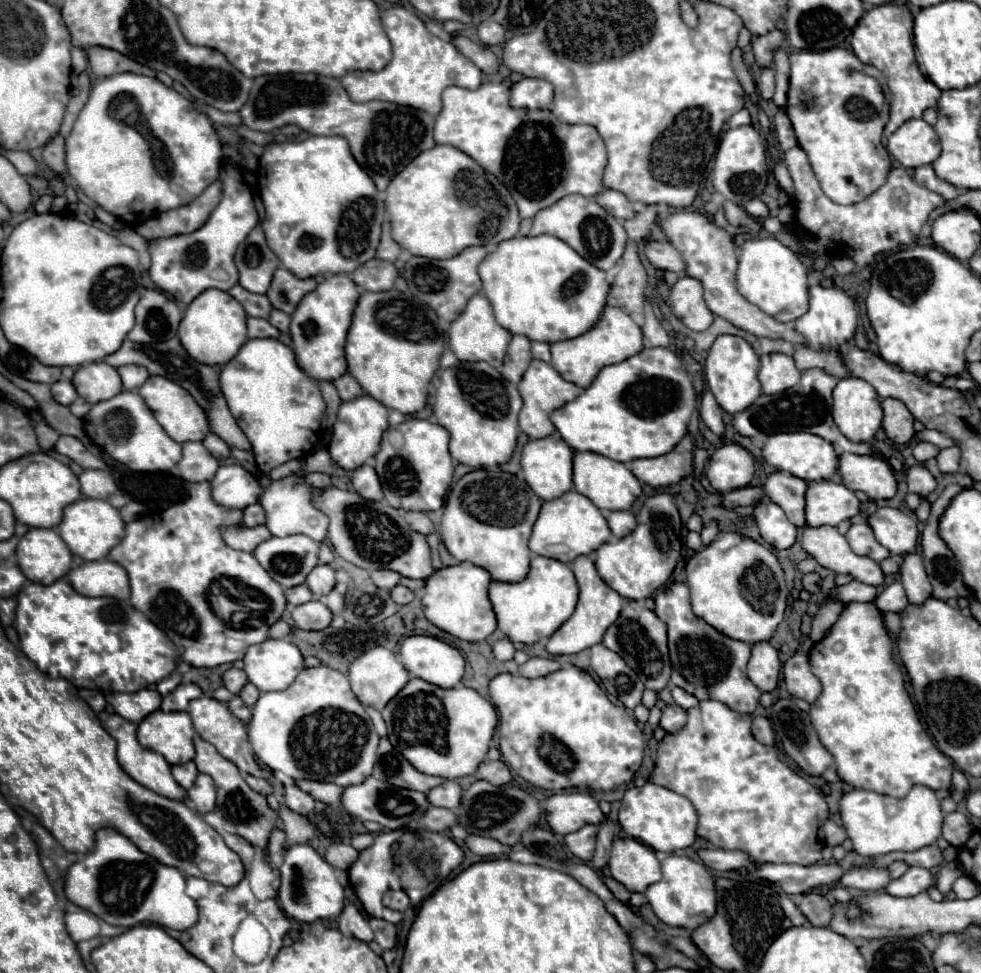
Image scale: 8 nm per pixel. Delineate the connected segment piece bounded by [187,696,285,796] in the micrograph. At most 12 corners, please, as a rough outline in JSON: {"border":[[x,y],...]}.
{"border":[[213,696],[191,700],[197,734],[239,770],[285,792],[257,764],[245,724]]}

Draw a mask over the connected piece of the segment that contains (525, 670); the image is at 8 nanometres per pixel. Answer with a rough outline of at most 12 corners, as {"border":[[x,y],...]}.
{"border":[[531,658],[519,666],[523,678],[541,678],[561,664],[551,658]]}

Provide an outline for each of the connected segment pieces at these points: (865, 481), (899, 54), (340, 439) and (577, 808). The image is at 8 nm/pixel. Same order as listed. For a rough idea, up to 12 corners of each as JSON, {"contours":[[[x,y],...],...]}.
{"contours":[[[839,456],[851,490],[889,500],[897,482],[887,460]],[[883,4],[853,28],[851,46],[893,94],[883,144],[935,108],[941,90],[915,64],[913,14]],[[371,396],[343,402],[329,454],[349,472],[379,452],[387,408]],[[583,792],[553,794],[545,802],[551,830],[563,836],[605,816]]]}

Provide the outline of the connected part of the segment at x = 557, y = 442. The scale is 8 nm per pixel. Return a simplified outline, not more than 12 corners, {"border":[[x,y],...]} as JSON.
{"border":[[555,432],[529,440],[521,468],[541,500],[573,490],[573,450]]}

